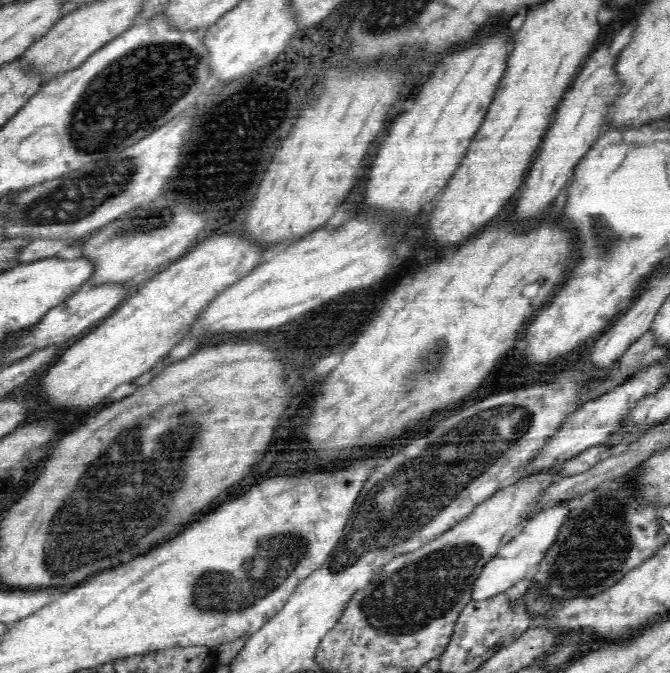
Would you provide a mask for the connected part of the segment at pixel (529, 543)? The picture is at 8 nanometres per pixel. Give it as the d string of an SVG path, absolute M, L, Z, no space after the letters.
M565 501L552 506L552 508L540 510L530 520L525 520L526 522L519 528L516 536L505 546L501 546L497 550L496 556L489 560L480 571L473 586L473 600L488 601L488 598L492 598L498 593L504 593L511 586L523 586L525 584L527 574L540 564L549 546L552 546L552 543L558 538L560 528L566 522L565 518L569 513L570 502L572 501Z

